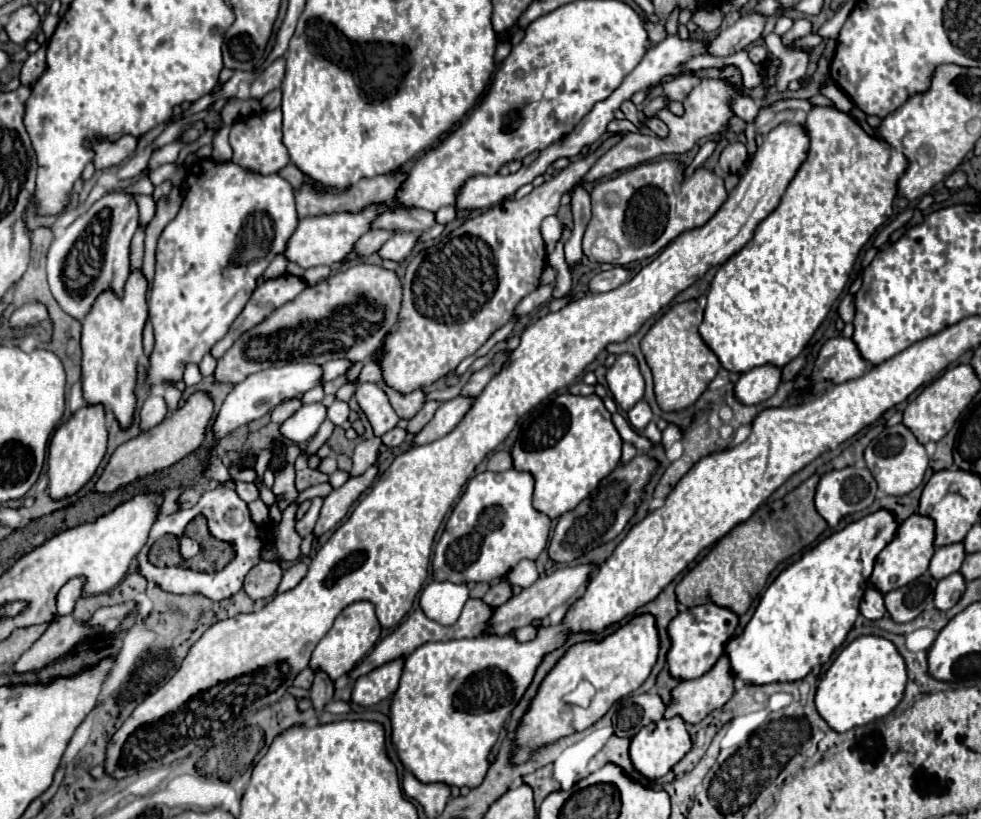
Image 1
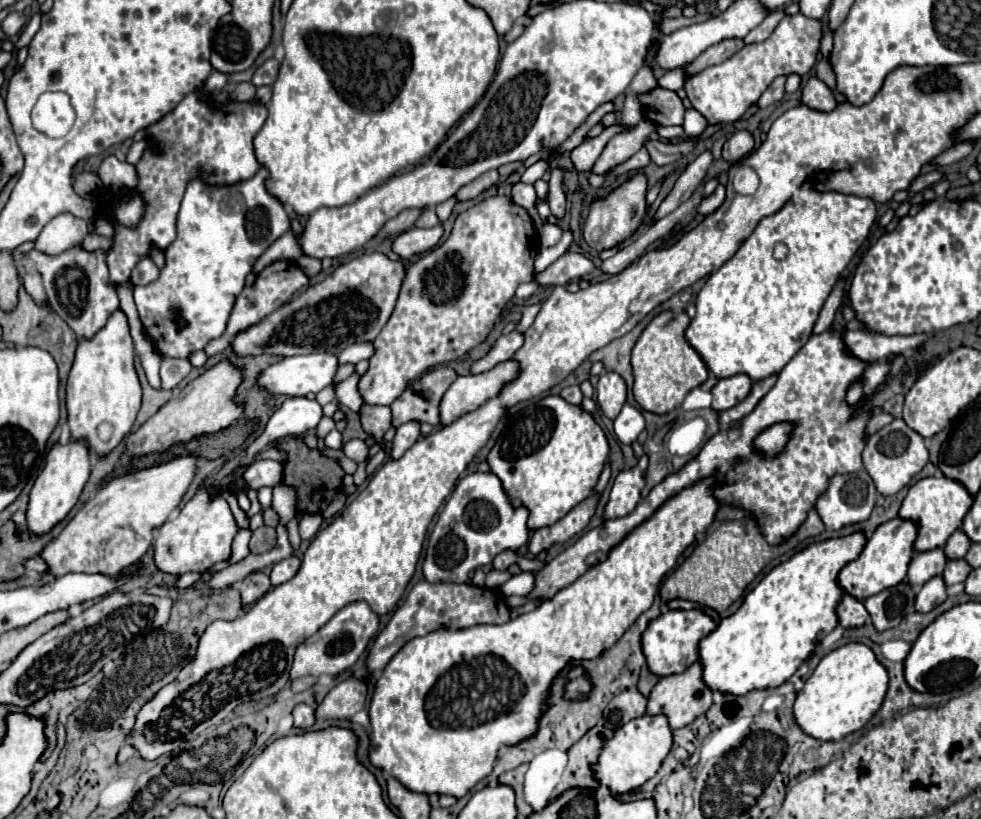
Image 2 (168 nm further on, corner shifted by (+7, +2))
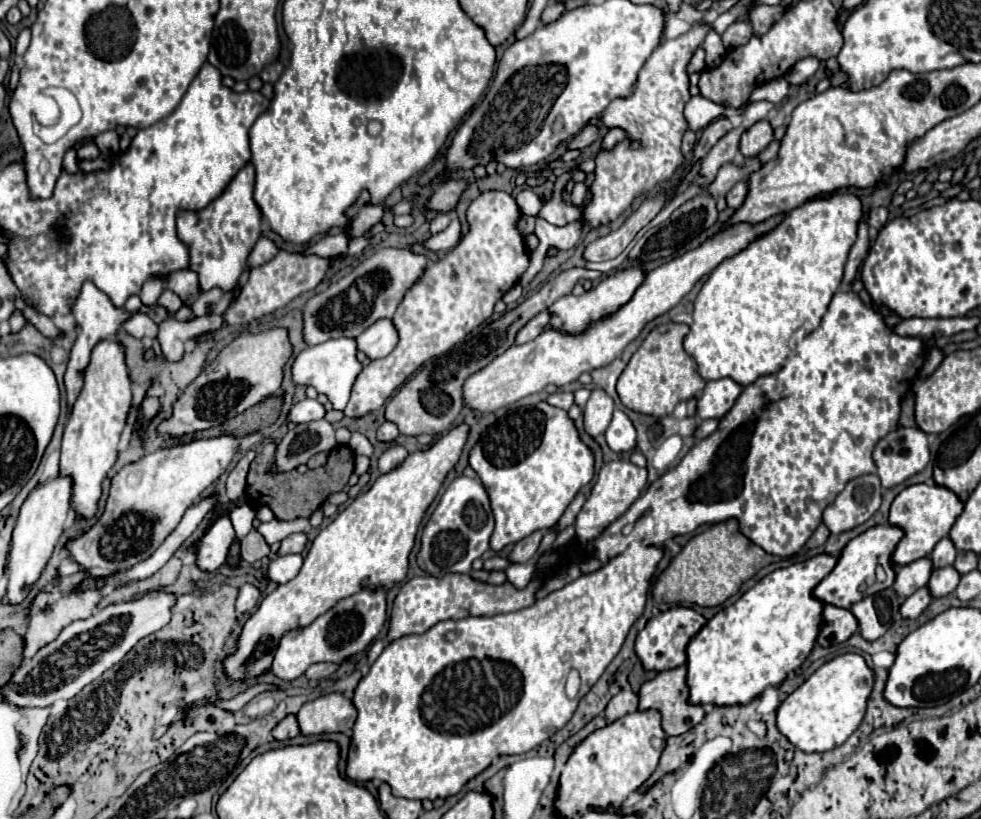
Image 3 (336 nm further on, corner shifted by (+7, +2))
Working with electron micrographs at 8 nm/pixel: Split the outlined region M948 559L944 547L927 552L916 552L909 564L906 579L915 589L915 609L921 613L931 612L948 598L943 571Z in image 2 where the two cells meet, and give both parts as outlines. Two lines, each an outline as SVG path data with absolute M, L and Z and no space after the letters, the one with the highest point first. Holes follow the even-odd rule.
M938 547L927 552L916 552L909 564L906 579L916 592L920 591L931 578L943 574L948 559L944 547Z
M943 575L931 578L916 593L914 608L921 613L931 612L947 600L948 589L949 587L946 586L945 580L943 580Z

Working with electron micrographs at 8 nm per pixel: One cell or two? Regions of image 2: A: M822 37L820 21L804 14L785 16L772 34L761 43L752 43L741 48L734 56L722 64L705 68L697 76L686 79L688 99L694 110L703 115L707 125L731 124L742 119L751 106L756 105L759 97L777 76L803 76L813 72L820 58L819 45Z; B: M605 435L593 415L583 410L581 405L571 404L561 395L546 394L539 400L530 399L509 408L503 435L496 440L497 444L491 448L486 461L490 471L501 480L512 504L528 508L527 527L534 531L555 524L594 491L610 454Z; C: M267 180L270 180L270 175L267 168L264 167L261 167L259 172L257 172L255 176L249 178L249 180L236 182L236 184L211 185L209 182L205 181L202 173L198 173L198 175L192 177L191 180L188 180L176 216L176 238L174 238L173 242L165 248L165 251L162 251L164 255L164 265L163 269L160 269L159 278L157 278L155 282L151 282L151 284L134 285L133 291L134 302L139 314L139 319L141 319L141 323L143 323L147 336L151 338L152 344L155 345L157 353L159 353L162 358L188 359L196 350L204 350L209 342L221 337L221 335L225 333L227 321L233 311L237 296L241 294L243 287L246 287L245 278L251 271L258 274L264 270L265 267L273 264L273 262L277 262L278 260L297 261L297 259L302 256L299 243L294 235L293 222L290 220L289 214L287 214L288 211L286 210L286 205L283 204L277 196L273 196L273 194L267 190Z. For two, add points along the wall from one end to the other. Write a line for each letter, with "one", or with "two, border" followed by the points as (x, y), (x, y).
A: one
B: one
C: two, border (292, 230), (281, 235), (254, 262), (252, 270)

